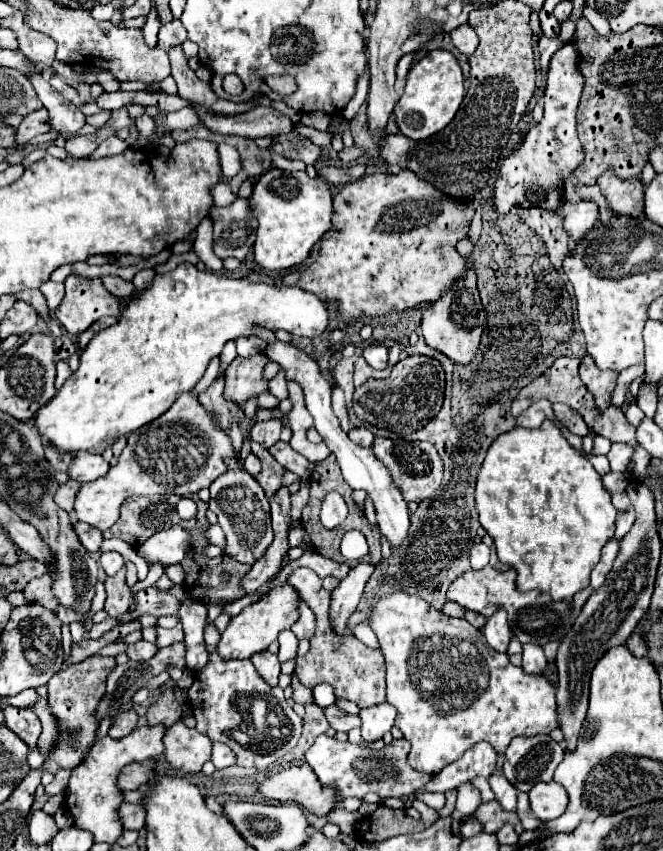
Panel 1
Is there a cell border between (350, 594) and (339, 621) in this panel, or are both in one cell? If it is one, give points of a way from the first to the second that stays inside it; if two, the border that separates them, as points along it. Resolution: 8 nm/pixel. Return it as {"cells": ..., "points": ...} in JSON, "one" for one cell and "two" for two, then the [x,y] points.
{"cells":"one","points":[[344,608]]}

